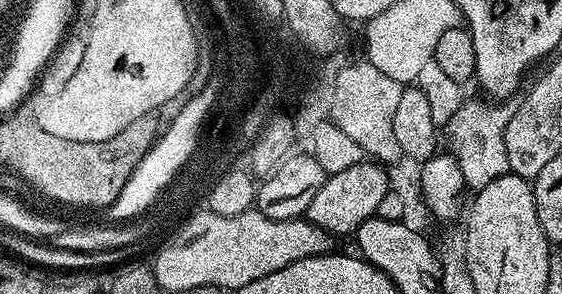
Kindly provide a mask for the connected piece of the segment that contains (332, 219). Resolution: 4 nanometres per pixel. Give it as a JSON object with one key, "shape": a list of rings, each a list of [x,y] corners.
{"shape":[[[364,161],[353,169],[345,169],[336,175],[328,175],[327,179],[317,189],[317,197],[309,201],[305,217],[313,225],[325,229],[333,237],[339,235],[354,236],[366,219],[376,218],[381,200],[385,198],[385,193],[389,190],[387,183],[386,166],[375,161]]]}

